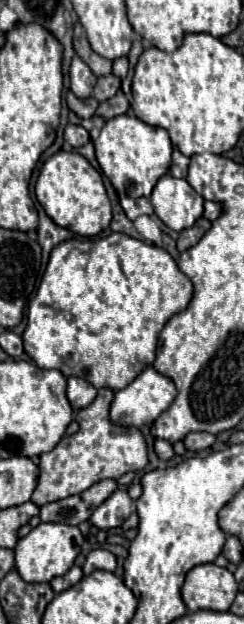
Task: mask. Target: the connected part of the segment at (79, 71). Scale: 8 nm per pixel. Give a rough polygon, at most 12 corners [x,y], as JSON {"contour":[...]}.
{"contour":[[78,56],[70,66],[70,90],[92,96],[96,76]]}

